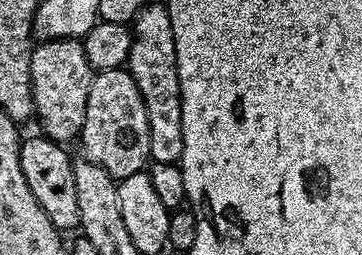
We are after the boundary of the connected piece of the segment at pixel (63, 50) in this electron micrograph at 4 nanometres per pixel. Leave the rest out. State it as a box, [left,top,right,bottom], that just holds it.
[30,38,95,144]

